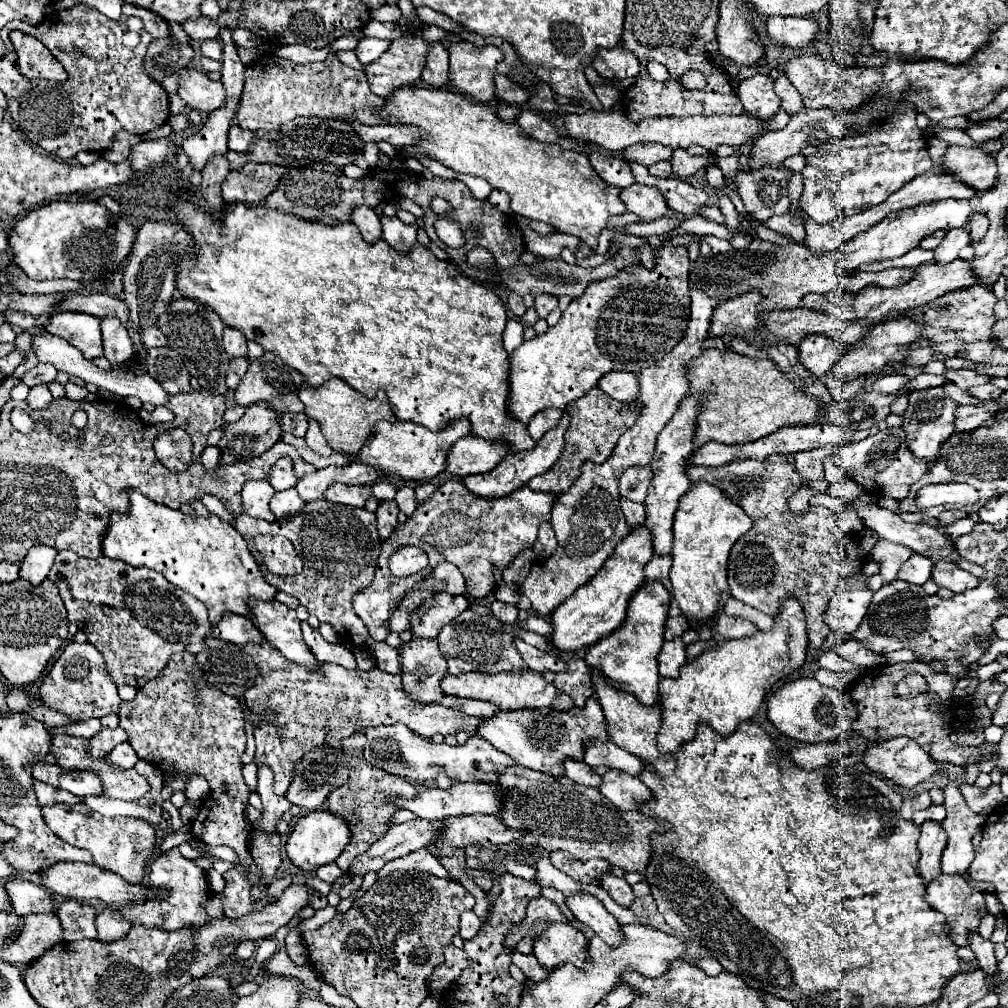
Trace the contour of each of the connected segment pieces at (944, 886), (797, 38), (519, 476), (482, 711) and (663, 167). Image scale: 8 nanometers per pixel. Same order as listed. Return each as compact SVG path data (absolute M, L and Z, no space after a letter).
M940 875L938 879L934 879L928 887L926 887L926 897L924 897L930 907L934 911L940 911L946 915L948 925L950 925L950 939L960 945L960 947L968 947L968 935L972 931L978 931L980 919L988 913L986 911L986 903L984 903L984 893L974 891L964 877L958 875Z
M770 17L766 29L774 41L792 49L802 49L816 37L818 23L806 17Z
M564 411L564 415L560 417L560 423L550 429L538 443L534 449L528 449L528 451L518 451L518 453L510 453L506 455L492 471L488 473L482 473L482 475L468 475L464 479L466 487L474 493L474 495L480 495L480 497L488 497L488 499L496 499L496 497L504 497L504 495L510 495L512 491L524 487L532 477L540 475L540 473L546 473L560 457L562 453L562 447L564 447L564 433L568 429L568 423L570 423L570 415Z
M444 695L444 699L440 703L446 705L446 707L456 707L466 715L476 715L476 717L482 717L482 715L492 717L498 711L490 703L482 703L482 701L476 701L476 699L472 699L472 701L470 699L458 699L458 697L448 697L448 695Z
M658 161L658 163L650 165L648 171L650 171L652 175L656 175L656 177L670 177L670 175L672 175L672 167L670 167L668 161Z

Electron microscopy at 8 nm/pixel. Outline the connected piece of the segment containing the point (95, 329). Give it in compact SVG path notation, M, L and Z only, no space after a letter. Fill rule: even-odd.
M56 313L52 315L46 331L66 339L70 345L80 349L86 359L96 359L102 355L98 317L86 313Z

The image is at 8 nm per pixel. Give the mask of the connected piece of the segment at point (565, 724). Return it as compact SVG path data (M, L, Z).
M594 695L588 697L586 707L582 709L572 707L570 711L554 711L554 709L500 711L498 715L480 725L478 735L490 741L502 753L510 755L518 765L542 771L552 777L564 775L566 759L582 761L588 741L598 741L598 743L610 741L606 719L602 717L602 707Z

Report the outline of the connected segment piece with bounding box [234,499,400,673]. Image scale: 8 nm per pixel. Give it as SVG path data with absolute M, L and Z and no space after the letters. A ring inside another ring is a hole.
M318 499L312 503L306 503L292 519L280 519L274 523L254 519L248 515L236 515L234 527L242 535L284 535L292 541L296 553L300 555L304 567L302 573L296 573L292 577L268 577L266 579L276 585L280 591L294 595L300 605L306 607L310 615L316 615L322 623L328 623L334 627L334 631L340 633L340 637L356 647L368 649L374 659L376 667L380 667L386 673L400 673L400 653L396 647L390 647L386 643L374 641L364 623L358 619L358 615L352 609L352 595L364 591L368 583L374 579L374 569L380 553L380 537L376 531L376 517L374 513L366 509L356 509L348 505L334 505L326 499Z

